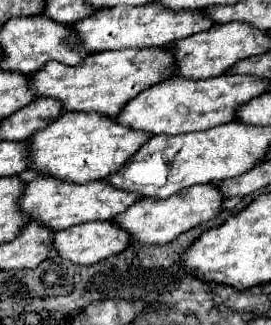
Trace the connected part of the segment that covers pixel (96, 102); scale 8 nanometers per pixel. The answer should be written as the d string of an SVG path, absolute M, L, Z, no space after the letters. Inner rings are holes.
M139 48L139 50L117 50L97 52L83 58L79 66L65 66L59 62L47 62L41 70L29 76L27 86L41 98L55 98L61 102L65 112L97 112L113 118L125 106L127 100L135 98L141 90L169 78L173 56L163 48Z

